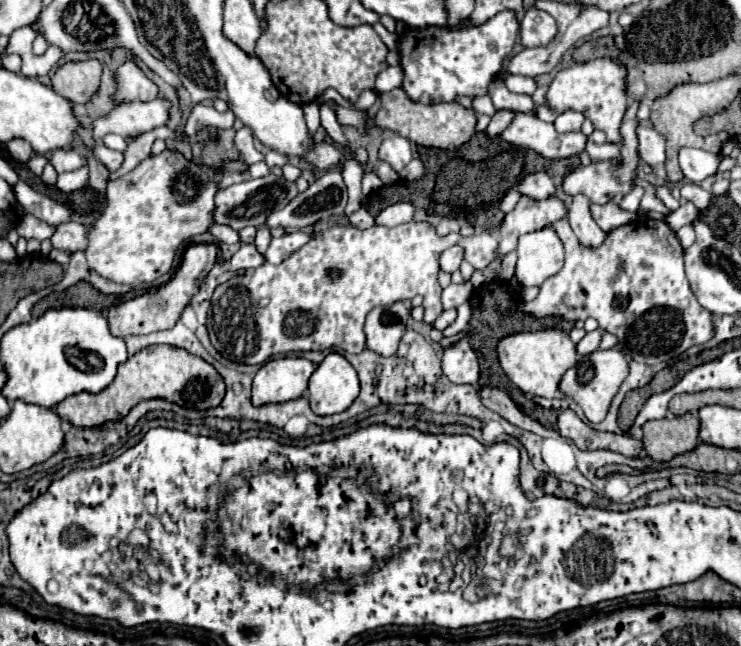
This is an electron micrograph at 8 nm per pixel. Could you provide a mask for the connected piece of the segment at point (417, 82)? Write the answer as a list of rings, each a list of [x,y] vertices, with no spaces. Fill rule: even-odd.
[[[502,10],[480,26],[470,28],[422,28],[412,30],[412,38],[398,40],[400,68],[404,72],[402,90],[412,102],[440,104],[454,102],[458,96],[484,96],[488,84],[496,80],[504,58],[512,52],[518,36],[518,18],[512,10]]]

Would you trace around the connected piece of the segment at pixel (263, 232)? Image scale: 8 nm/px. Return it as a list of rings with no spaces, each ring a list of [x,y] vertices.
[[[262,226],[262,228],[258,228],[258,234],[256,234],[256,248],[258,248],[258,252],[260,254],[264,254],[266,252],[266,248],[268,248],[268,244],[270,244],[270,228],[268,226]]]

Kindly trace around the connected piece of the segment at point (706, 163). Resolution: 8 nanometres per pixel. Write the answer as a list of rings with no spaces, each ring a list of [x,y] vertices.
[[[680,148],[678,162],[690,182],[702,182],[704,178],[716,174],[718,168],[718,156],[700,148]]]

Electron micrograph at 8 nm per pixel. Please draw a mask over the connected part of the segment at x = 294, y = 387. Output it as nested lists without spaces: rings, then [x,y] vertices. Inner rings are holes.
[[[300,356],[276,358],[266,362],[252,382],[252,404],[262,406],[268,402],[288,402],[300,398],[316,366]]]

